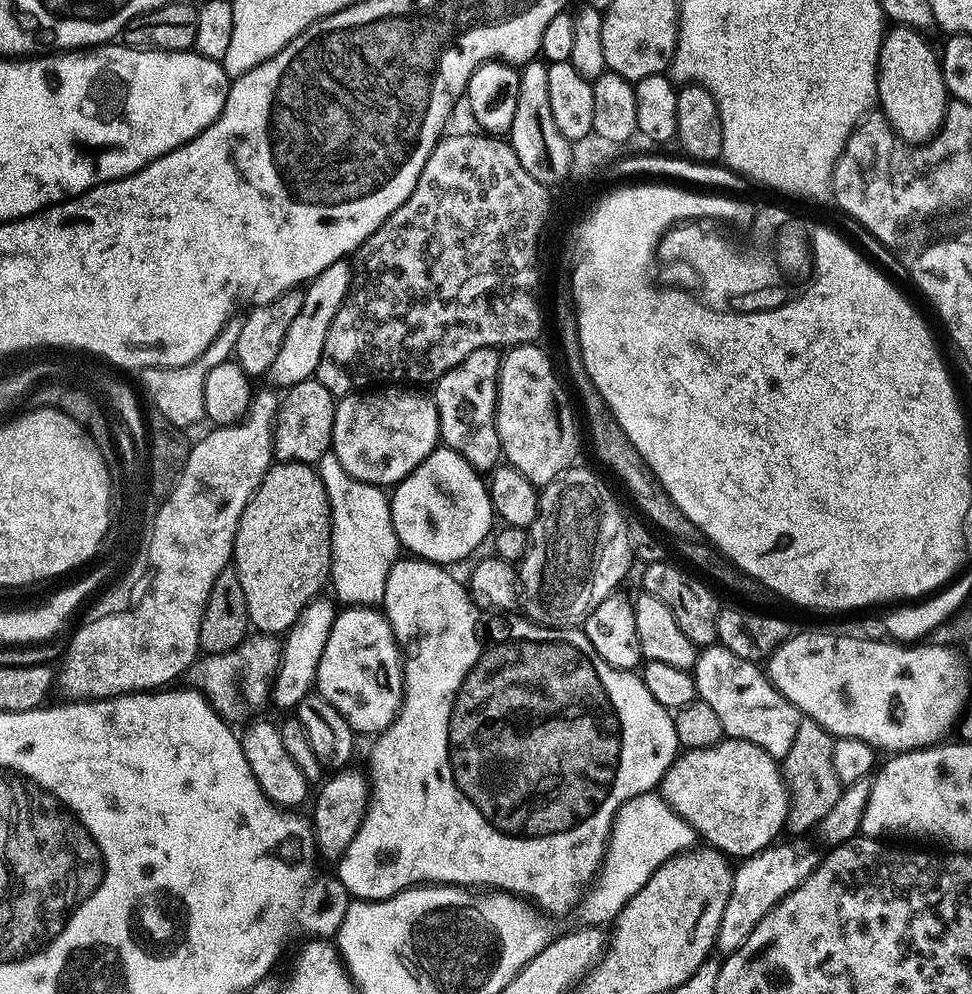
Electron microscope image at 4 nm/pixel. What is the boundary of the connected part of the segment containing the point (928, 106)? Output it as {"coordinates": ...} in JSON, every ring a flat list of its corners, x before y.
{"coordinates":[[892,26,889,32,883,33,878,44,878,75,876,78,876,94,879,107,884,117,892,124,897,137,909,144,919,145,931,141,944,123,944,111,948,109,949,95,942,78,940,57,937,49,928,45,923,31,911,26]]}

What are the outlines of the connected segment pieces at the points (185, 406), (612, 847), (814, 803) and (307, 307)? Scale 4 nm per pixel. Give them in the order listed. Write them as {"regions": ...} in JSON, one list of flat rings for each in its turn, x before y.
{"regions":[[[236,313,235,316,230,317,226,322,226,326,219,331,219,337,202,352,194,363,188,363,184,367,146,368,139,373,143,388,155,404,153,407,162,413,169,422,186,430,200,420,205,419,203,387,205,386,206,374,214,366,221,365,222,362,233,357,245,320,246,316,243,313]],[[655,791,643,792,640,796,627,800,616,811,604,862,600,865,600,871,586,896,587,923,604,926,615,921,616,915,626,906,626,902,634,898,634,894,638,894,642,886,646,886,652,872,658,870,672,856,689,851,697,840,692,827]],[[801,719,798,734,794,734,794,742,782,758,782,771,790,795,787,831,808,832,811,828,815,829,838,802,842,791,840,779,834,770,832,733,827,732,817,720]],[[347,259,334,262,322,270,307,285,303,293,304,301,298,316,294,322,290,323,290,328,286,330,285,340,281,342,281,349,278,350,277,357,273,364,269,366,266,376,284,388,303,380,313,379,316,375,316,367,322,358,322,346,326,342,326,334,330,330,330,322,334,322,334,314,342,306,342,302,348,296,348,289,351,288,354,279,353,265,348,265]]]}

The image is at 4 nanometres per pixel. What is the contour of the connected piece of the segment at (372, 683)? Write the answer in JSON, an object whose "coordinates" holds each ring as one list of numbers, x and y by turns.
{"coordinates":[[348,606,343,610,337,611,336,621,330,630,330,638,326,638,326,650,322,650,322,658,318,662,314,688,318,695,326,698,326,702,330,702,330,706,334,706,334,710,338,710,338,714,342,714,342,718,346,718,346,722,352,728,353,733,372,732,371,734,379,734,392,725,396,715,400,712,400,704,404,701,404,662,402,649,397,644,396,636,392,632,388,617,384,615,383,611,377,610,372,606]]}

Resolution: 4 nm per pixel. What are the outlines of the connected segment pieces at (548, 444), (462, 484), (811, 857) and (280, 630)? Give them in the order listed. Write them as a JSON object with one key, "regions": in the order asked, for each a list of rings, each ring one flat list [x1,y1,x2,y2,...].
{"regions":[[[535,343,517,344,503,353,500,361,500,378,496,382,496,429,500,439,502,456,511,467,517,468,530,483,543,486,573,467,576,447,580,440,576,437,576,420,568,405,568,396,548,361,548,356]],[[438,446,407,478,395,485,393,492,396,493,390,496,394,530,401,545,407,551,409,548,413,557,430,560,441,566,452,566,455,560,466,559,484,539,489,539,493,531,494,509,488,485,483,479,480,481,480,476,481,473,470,467,462,454,452,448]],[[773,843,753,856,741,859,740,868,738,864,733,871,730,898,726,902,726,910,722,910,722,922,716,935,716,948,722,950,721,953,738,950,738,946,746,942,750,930,754,930,754,926,766,918,778,901,795,890,822,859,821,853,816,853,808,844,780,843]],[[276,462,269,468,262,478,262,482,256,487,256,493,248,499,246,510,242,510,242,518,238,522,236,531,236,543,232,546,232,560,238,574,238,582,242,582,242,594,246,594,246,610,251,627,260,634,284,634,292,627,292,624,302,614,302,610,311,600,317,599,320,592,330,580,332,570,332,511,328,505,328,495,320,481,319,471,310,464,294,464,291,462]]]}

